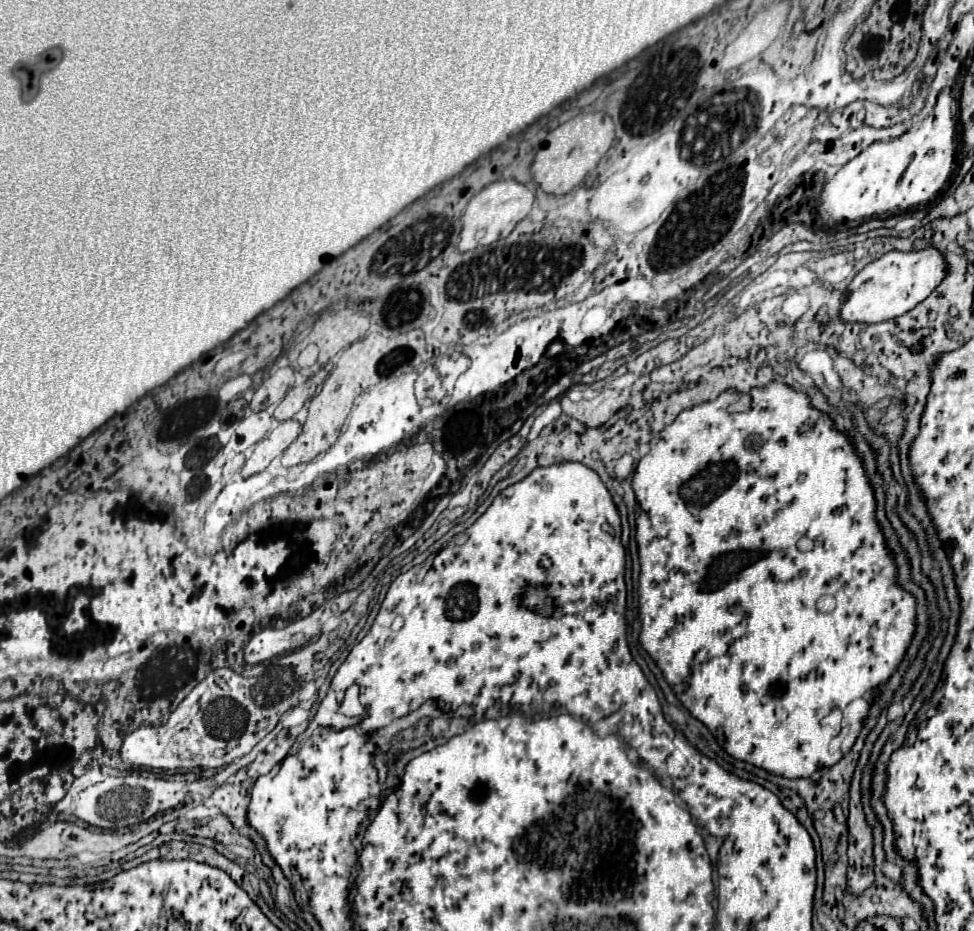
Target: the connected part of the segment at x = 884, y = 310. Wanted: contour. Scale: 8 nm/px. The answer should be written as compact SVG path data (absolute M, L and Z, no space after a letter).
M935 247L921 251L891 251L863 267L847 287L847 297L839 309L845 323L881 323L895 319L919 305L945 277L945 259Z

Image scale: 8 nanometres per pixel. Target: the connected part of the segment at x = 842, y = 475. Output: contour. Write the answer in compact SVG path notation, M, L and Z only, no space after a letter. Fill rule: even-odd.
M773 381L769 387L755 387L747 395L739 395L729 389L727 395L719 395L711 401L711 405L697 405L681 411L671 425L653 437L649 453L637 465L632 488L637 497L637 543L641 561L639 617L643 627L639 639L643 649L663 671L663 677L677 699L715 735L725 753L739 761L747 761L789 779L811 777L819 769L835 765L853 747L863 719L875 701L877 687L895 673L915 631L915 599L895 585L897 569L891 565L891 557L883 545L883 535L861 535L861 531L871 529L871 519L873 533L877 533L879 525L875 521L873 489L865 477L861 457L857 457L849 437L833 431L829 419L809 405L807 395L793 391L785 383ZM801 537L809 537L815 547L807 553L795 549L795 543ZM823 595L835 597L837 605L831 613L821 613L817 609L817 601ZM833 709L843 711L841 731L835 737L823 737L821 719Z

